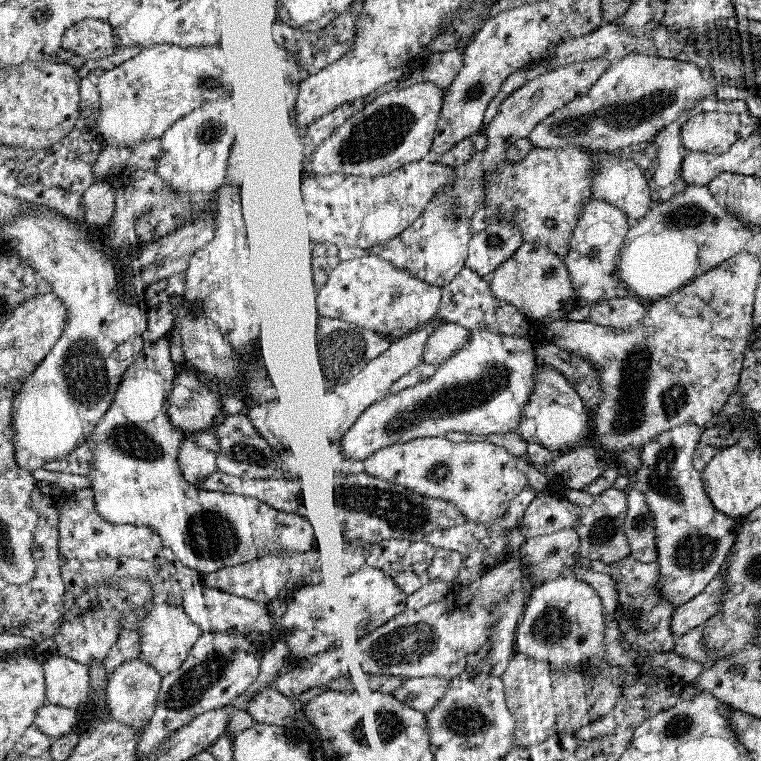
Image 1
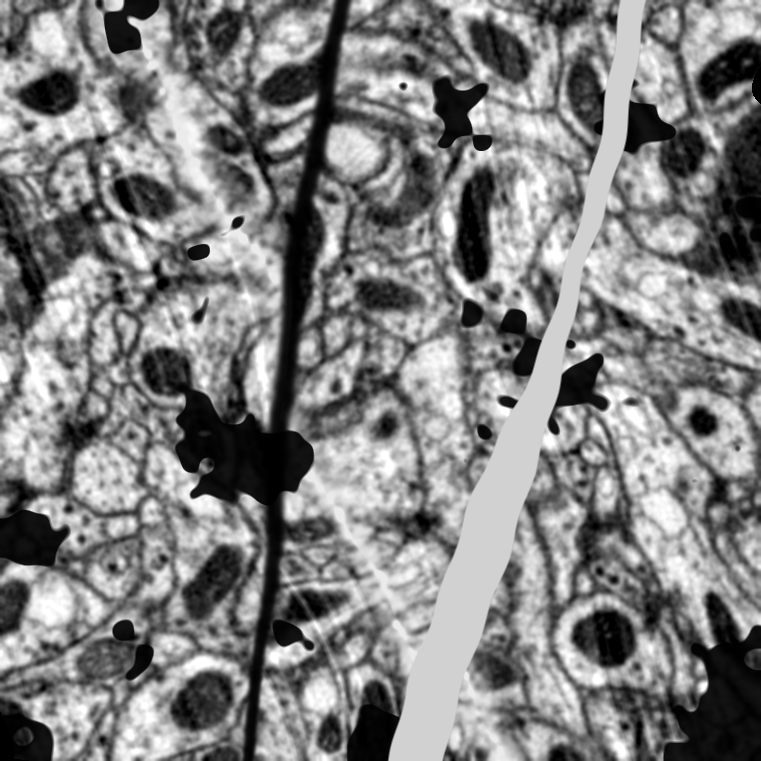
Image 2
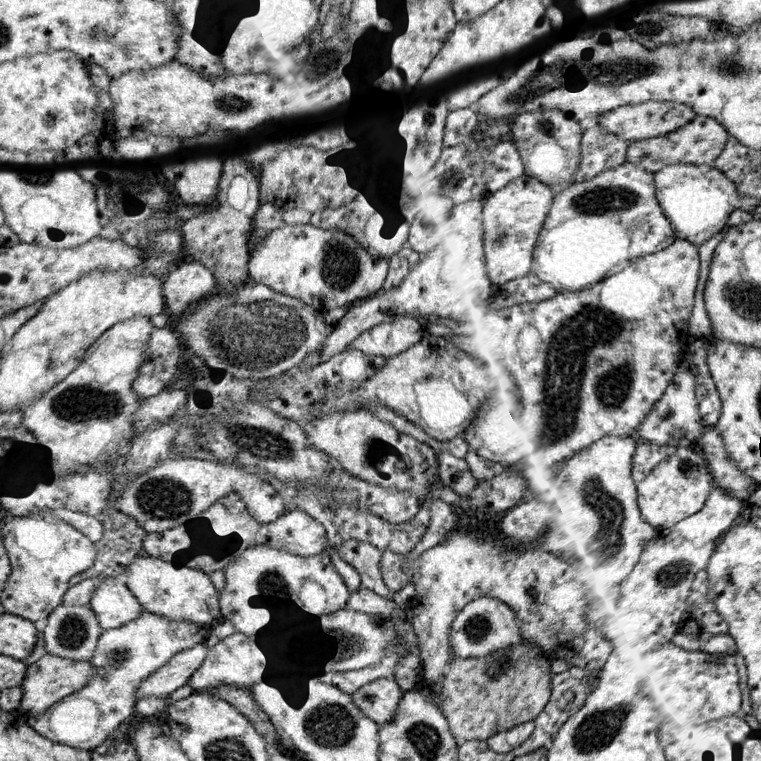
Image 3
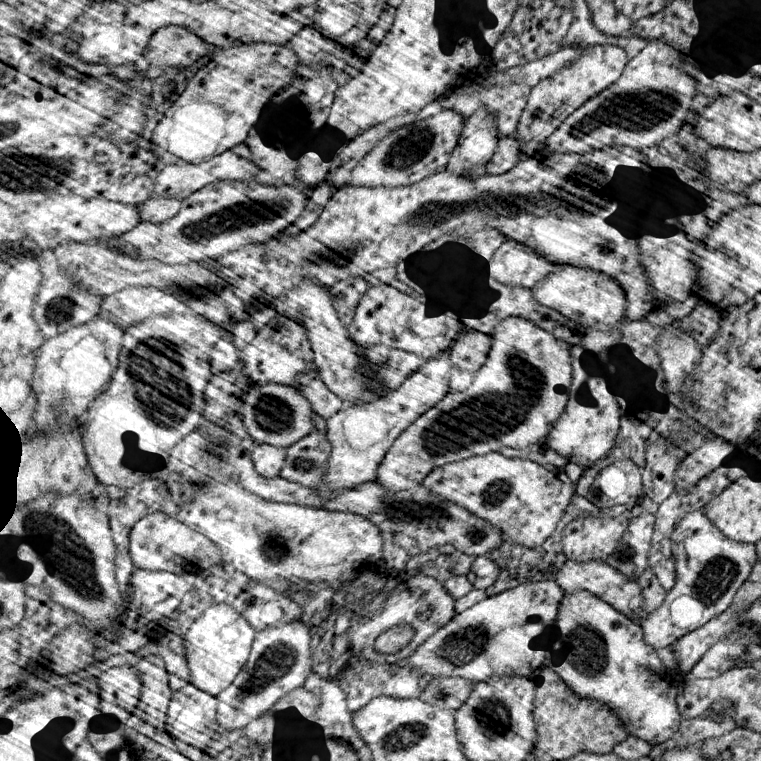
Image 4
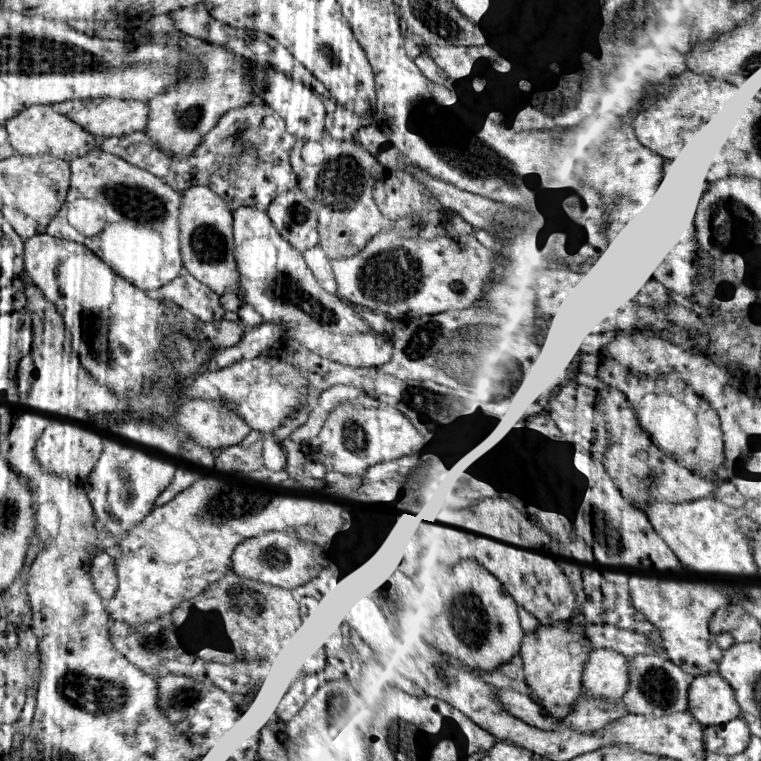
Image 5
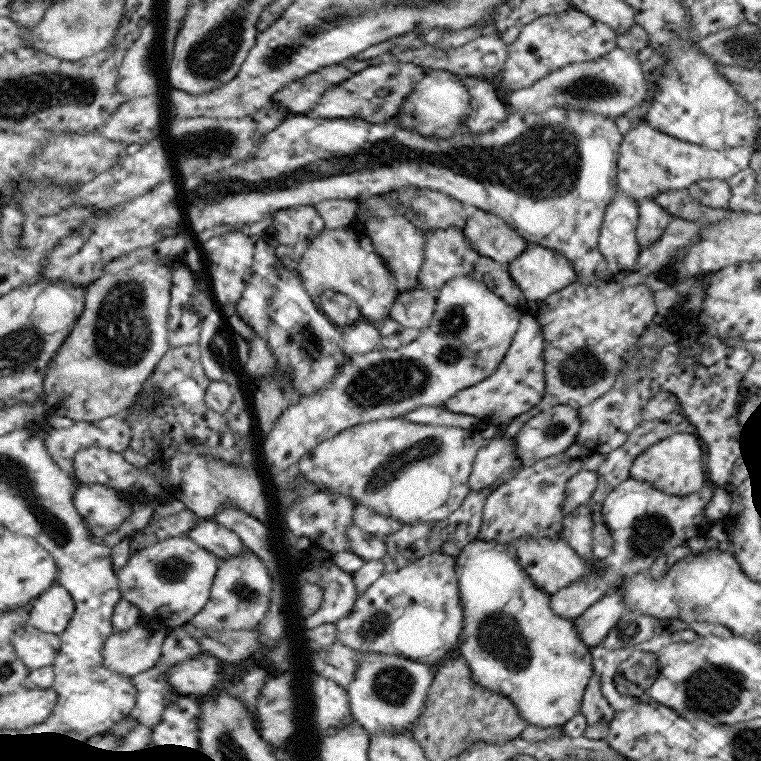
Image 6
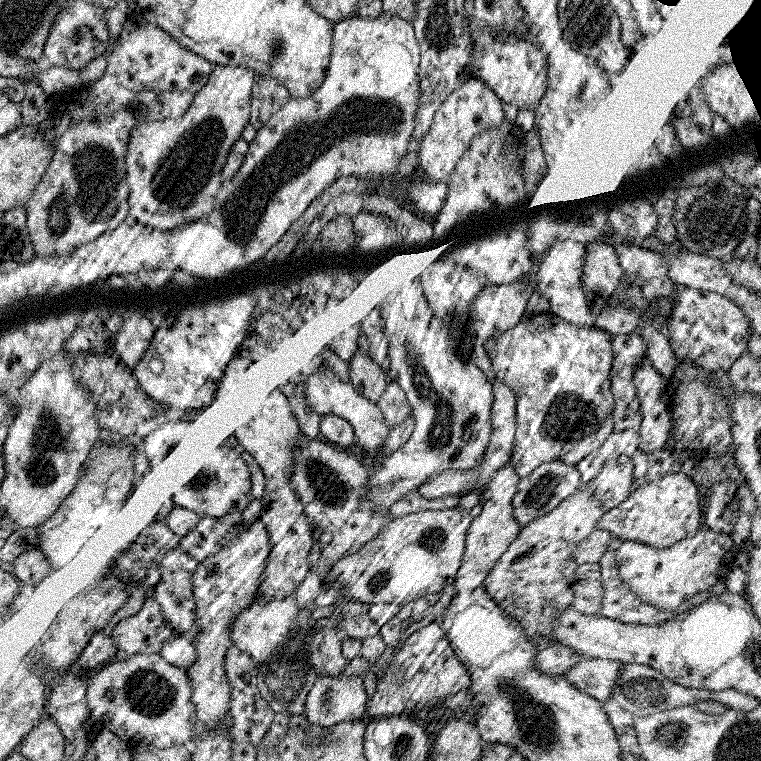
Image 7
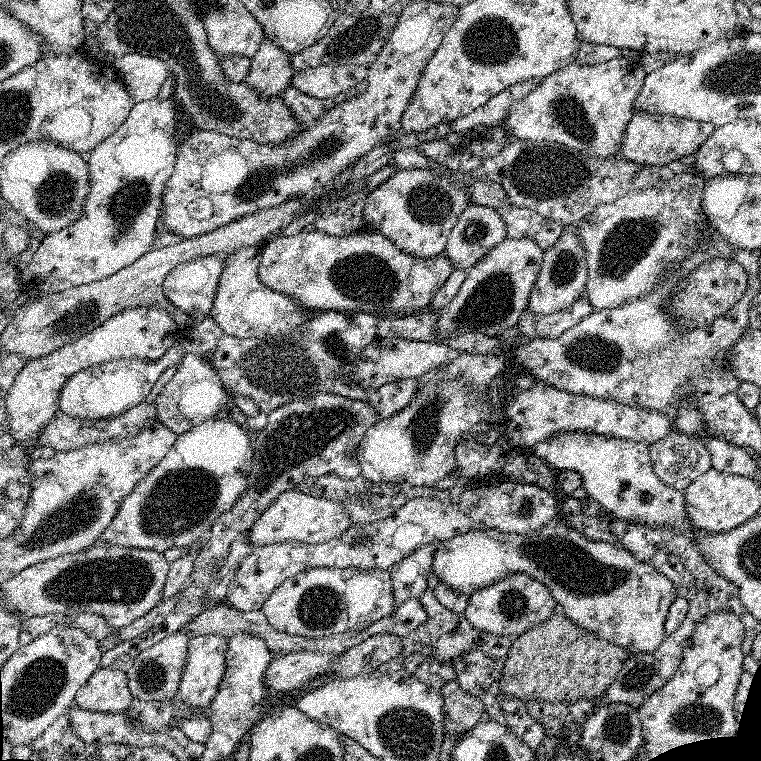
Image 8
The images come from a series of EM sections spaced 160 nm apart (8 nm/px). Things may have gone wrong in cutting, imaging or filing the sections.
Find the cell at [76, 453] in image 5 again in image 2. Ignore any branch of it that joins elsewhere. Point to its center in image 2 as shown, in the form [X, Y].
[102, 477]

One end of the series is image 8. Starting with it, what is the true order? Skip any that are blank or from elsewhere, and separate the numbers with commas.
8, 5, 3, 1, 4, 6, 7, 2

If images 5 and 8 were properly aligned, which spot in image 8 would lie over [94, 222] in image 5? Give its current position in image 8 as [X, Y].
[680, 244]

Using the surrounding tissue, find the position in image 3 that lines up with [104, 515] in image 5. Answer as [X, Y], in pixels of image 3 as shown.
[623, 558]

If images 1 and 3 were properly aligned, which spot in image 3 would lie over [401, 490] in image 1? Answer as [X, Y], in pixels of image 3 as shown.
[344, 476]

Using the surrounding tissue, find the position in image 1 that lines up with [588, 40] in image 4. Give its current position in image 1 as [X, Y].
[568, 37]

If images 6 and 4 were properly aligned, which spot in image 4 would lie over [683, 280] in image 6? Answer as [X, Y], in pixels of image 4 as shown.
[745, 299]

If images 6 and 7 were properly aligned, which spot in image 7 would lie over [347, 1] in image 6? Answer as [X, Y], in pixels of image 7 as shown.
[288, 137]

